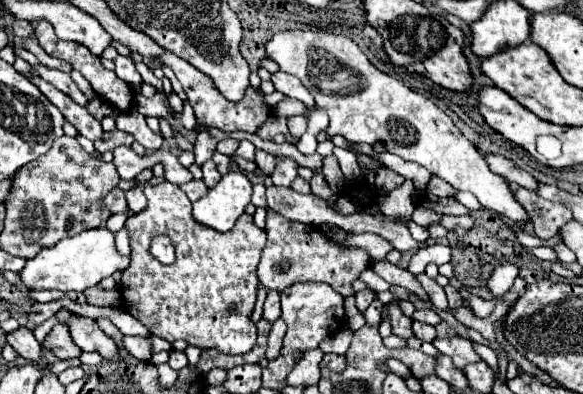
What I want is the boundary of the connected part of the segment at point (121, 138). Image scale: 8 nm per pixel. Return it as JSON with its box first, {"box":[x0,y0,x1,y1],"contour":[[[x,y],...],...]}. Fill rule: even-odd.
{"box":[94,129,134,153],"contour":[[[114,129],[110,133],[104,133],[102,139],[94,141],[94,147],[96,147],[98,153],[106,153],[106,151],[114,151],[114,147],[118,147],[118,145],[128,145],[130,147],[132,141],[134,141],[134,137],[130,133]]]}

